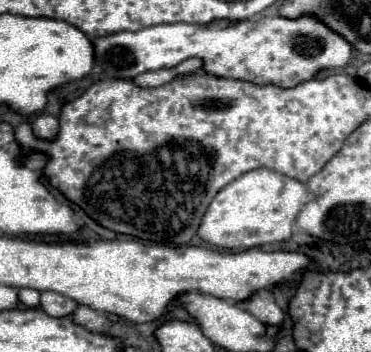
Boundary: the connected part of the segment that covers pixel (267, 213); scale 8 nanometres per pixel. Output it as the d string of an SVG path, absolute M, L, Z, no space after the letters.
M254 169L240 175L216 193L200 221L198 237L214 247L224 247L231 251L284 241L292 235L292 223L306 201L308 193L300 181L294 181L270 169Z

